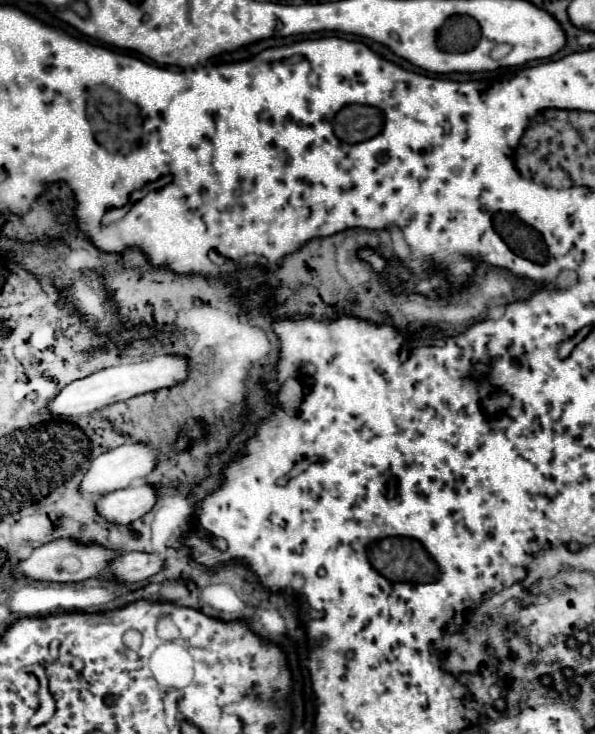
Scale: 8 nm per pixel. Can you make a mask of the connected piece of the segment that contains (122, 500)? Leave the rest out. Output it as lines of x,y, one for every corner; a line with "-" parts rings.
141,484
137,488
115,490
111,494
97,498
95,512
111,524
131,524
133,520
149,512
153,504
155,504
153,486

